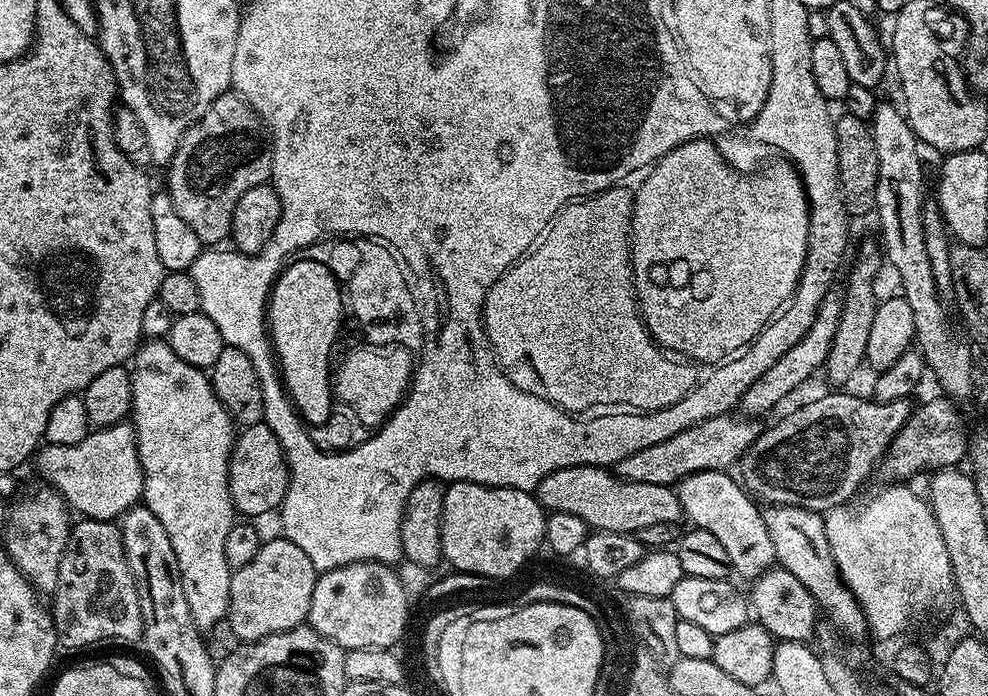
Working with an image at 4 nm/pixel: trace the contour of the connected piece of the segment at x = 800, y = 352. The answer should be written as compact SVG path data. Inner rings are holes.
M839 291L826 294L822 306L818 306L818 314L810 330L802 334L802 342L798 342L798 346L790 346L790 350L786 350L786 354L782 354L782 358L778 358L778 362L774 362L774 366L770 366L770 370L766 370L766 374L762 374L762 378L758 378L758 382L754 382L746 394L742 394L738 408L743 415L749 418L764 417L766 412L774 411L795 388L802 387L816 371L823 369L834 342L834 330L838 330L838 318L842 318L843 305Z

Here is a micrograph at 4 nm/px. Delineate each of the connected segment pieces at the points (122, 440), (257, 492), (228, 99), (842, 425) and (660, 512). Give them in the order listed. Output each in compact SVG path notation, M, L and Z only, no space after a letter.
M121 422L110 428L89 431L82 442L74 446L45 443L35 453L36 468L45 485L60 493L73 513L90 520L115 521L129 508L137 507L144 494L142 462L138 458L136 429Z
M267 422L239 429L228 463L228 485L232 507L239 515L241 512L244 518L264 516L267 512L275 513L284 501L288 489L288 463L278 438L274 438Z
M229 90L223 92L218 98L214 98L214 102L206 110L206 114L202 114L202 118L198 118L184 132L182 142L178 142L178 150L174 150L174 158L166 166L168 172L168 185L166 191L170 202L174 202L174 210L178 214L178 218L182 218L182 222L186 222L186 226L190 226L190 230L194 230L194 234L198 234L201 245L204 246L220 246L223 240L227 241L232 235L232 211L238 202L238 198L242 198L242 194L246 194L246 190L254 190L254 186L269 183L272 175L272 149L269 141L266 139L266 129L259 116L256 115L254 109L236 95L235 91Z
M832 390L829 396L820 396L817 400L786 413L777 424L772 424L769 428L767 425L740 460L739 479L745 489L765 505L789 504L827 514L833 508L847 505L848 499L863 486L872 467L875 464L877 467L883 461L898 430L902 430L904 423L912 417L913 407L911 399L890 402L875 398L863 400L860 396L851 396L848 390Z
M566 466L546 474L538 482L534 493L548 512L578 514L589 529L598 532L627 532L634 534L646 526L658 526L661 522L675 524L681 519L680 499L672 486L653 486L650 482L630 482L617 476L604 466Z

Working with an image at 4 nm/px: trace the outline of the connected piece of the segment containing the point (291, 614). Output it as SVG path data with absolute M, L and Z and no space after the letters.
M283 538L265 539L254 558L232 574L226 624L232 627L237 641L261 640L269 634L301 627L308 619L317 575L314 562L310 562L310 558L306 558L306 553L294 546L294 542Z

